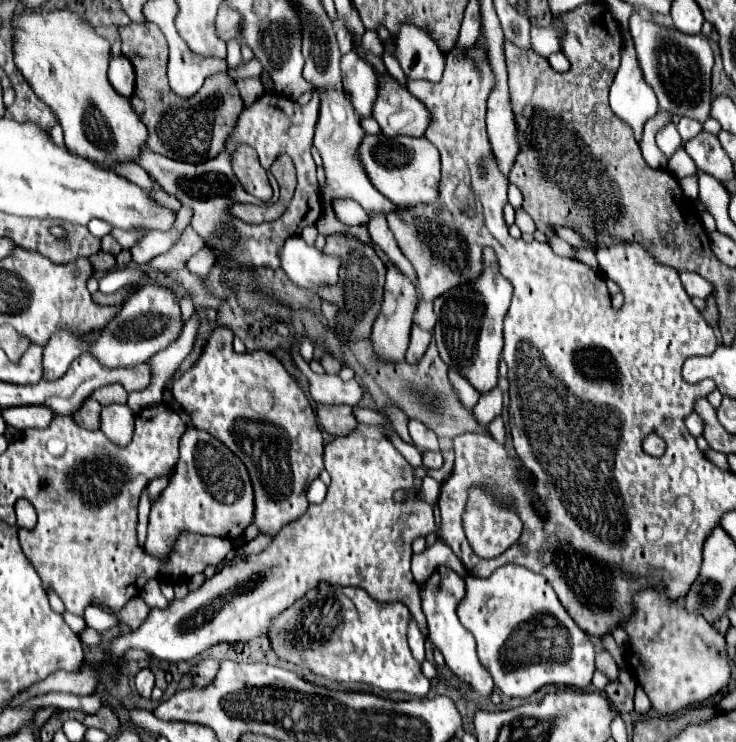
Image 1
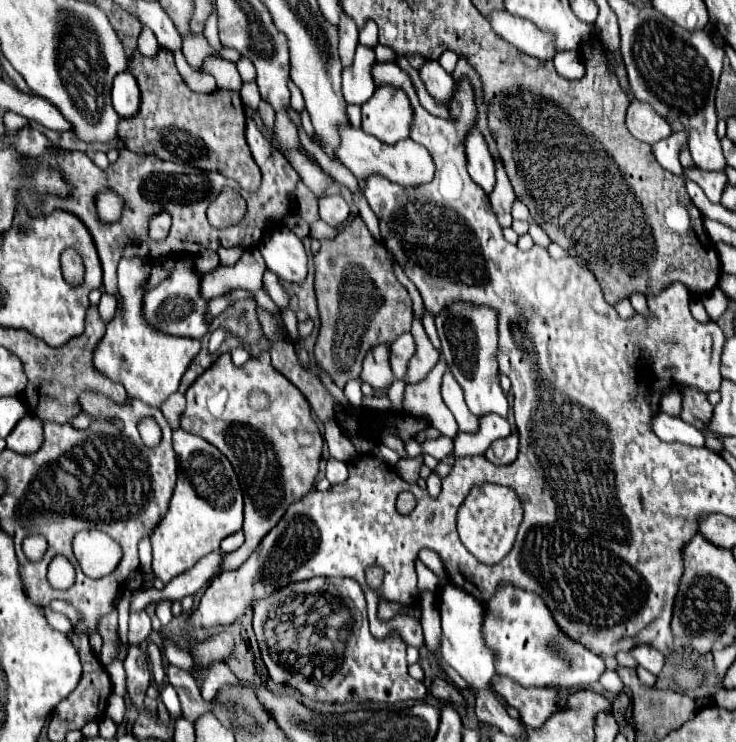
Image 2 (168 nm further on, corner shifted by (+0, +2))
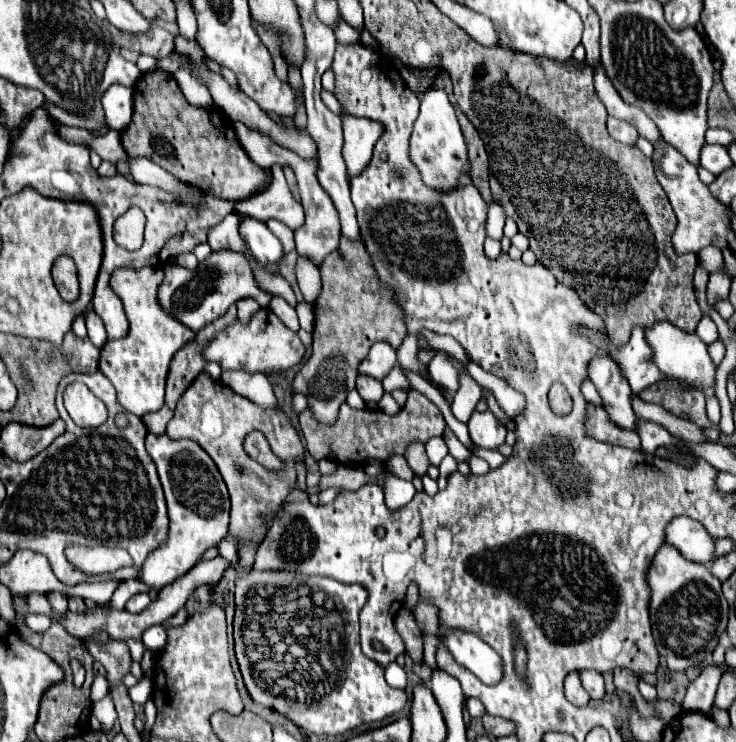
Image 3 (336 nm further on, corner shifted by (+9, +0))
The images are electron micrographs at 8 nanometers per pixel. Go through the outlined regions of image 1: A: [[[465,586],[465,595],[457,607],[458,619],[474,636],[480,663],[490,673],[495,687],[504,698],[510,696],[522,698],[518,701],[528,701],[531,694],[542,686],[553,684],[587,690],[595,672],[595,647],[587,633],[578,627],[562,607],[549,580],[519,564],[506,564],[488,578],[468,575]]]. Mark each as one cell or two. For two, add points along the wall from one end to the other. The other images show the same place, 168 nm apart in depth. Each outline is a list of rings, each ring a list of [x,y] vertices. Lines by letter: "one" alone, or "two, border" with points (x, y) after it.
A: one

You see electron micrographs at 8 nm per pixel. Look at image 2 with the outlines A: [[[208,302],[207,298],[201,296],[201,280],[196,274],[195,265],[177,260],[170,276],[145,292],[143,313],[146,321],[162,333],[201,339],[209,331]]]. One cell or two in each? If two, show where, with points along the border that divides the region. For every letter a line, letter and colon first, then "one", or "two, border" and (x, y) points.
A: one

